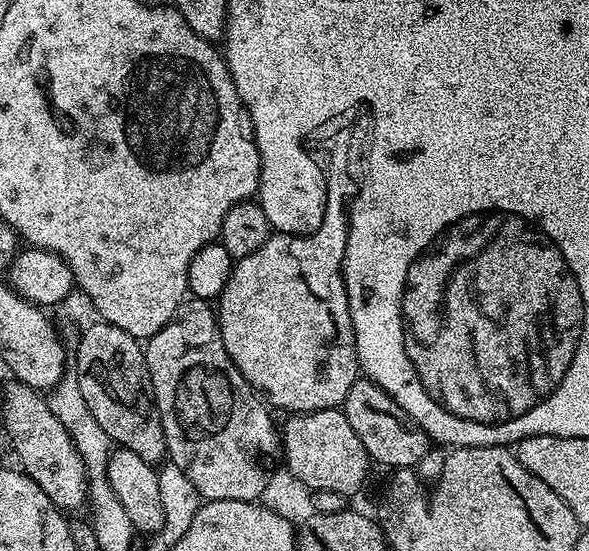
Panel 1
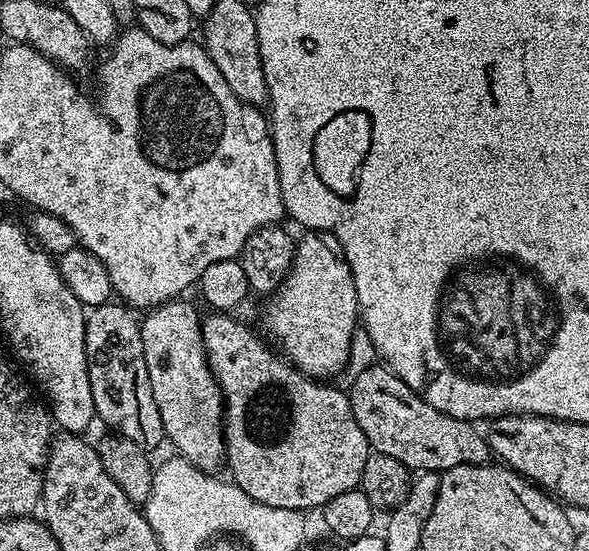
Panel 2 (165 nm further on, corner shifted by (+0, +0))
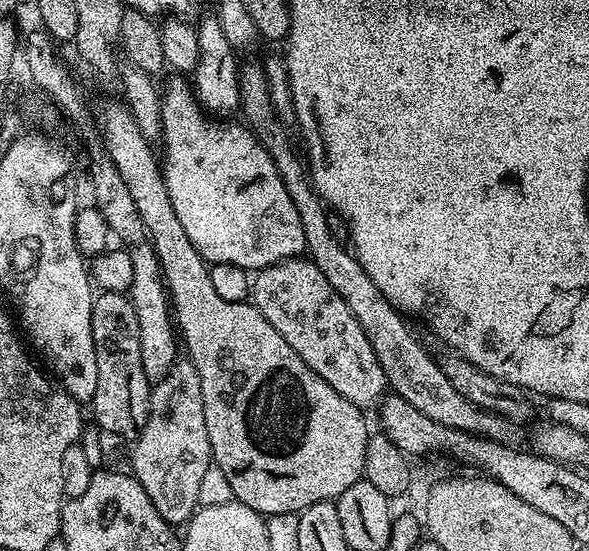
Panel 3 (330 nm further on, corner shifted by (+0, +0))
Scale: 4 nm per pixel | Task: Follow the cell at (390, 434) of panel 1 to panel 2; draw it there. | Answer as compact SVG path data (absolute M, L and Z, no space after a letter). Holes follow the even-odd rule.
M375 362L364 368L352 380L352 388L347 389L348 401L352 407L358 426L362 426L362 434L366 434L369 449L373 452L388 454L402 462L409 470L434 471L437 473L450 470L459 464L487 464L490 460L488 444L484 440L484 432L473 421L454 418L450 414L442 414L442 410L434 410L430 402L426 402L402 378L398 378L383 363Z

